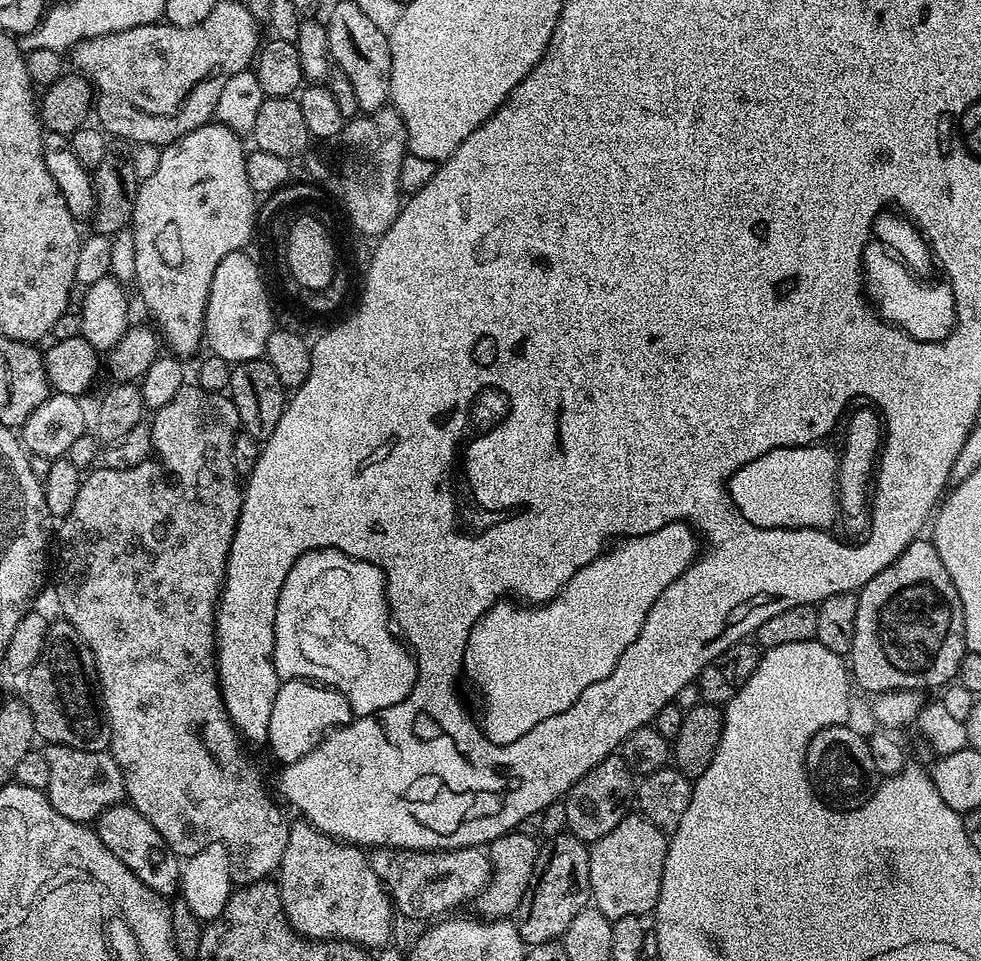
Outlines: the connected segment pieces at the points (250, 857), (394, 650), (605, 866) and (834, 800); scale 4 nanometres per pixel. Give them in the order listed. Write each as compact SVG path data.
M188 382L178 390L178 394L174 394L174 398L170 398L170 402L166 402L166 406L155 409L150 421L154 455L130 469L100 466L89 471L81 479L78 498L70 514L66 514L59 521L60 581L56 584L56 596L60 599L59 615L68 620L70 626L78 630L78 634L82 634L82 642L86 642L86 646L92 651L96 675L100 677L104 713L108 716L112 735L110 751L124 775L127 803L143 814L146 822L150 822L150 826L154 826L154 830L162 834L172 851L181 858L194 855L210 843L224 843L233 877L241 885L253 884L256 880L269 879L279 869L286 851L289 825L284 822L279 806L268 797L259 770L248 761L248 756L244 753L245 745L228 716L220 693L220 675L216 673L216 606L220 599L220 590L224 586L226 562L238 526L242 499L242 484L234 470L232 457L234 438L237 432L241 431L238 410L231 395L202 390L199 384Z
M320 544L318 546L313 546L313 548L304 548L304 552L296 552L296 556L292 556L292 564L288 564L289 573L286 574L286 579L282 584L282 590L294 590L292 594L296 596L296 590L300 590L300 596L304 594L302 590L306 590L306 596L310 596L310 598L306 598L306 602L302 600L302 598L298 598L298 602L296 602L296 598L294 600L284 600L284 592L282 590L279 591L279 598L276 604L282 604L282 612L288 608L288 616L286 618L282 618L282 620L288 620L288 618L294 618L294 620L290 620L290 622L282 622L286 628L277 628L274 626L274 654L272 655L272 661L274 662L274 670L280 675L281 681L286 680L296 680L296 674L302 674L306 668L298 668L298 660L304 660L304 656L300 654L300 650L298 650L298 646L296 646L296 642L294 642L294 632L296 632L296 628L294 630L290 630L290 626L298 626L298 624L302 624L306 618L306 614L310 616L310 614L314 614L314 616L318 616L316 612L320 612L322 610L322 606L324 606L324 620L326 620L326 628L334 628L334 640L336 640L336 628L342 628L342 652L344 652L344 648L348 648L352 654L356 654L356 650L360 648L362 650L362 654L364 654L364 650L366 650L366 658L372 658L372 666L370 664L366 664L366 670L362 670L362 674L364 672L390 672L390 682L394 682L394 688L390 688L390 694L394 694L394 702L397 704L398 702L402 702L402 698L406 698L410 694L410 690L414 690L414 686L416 685L416 662L415 659L409 651L407 647L399 639L398 641L392 637L392 632L394 634L402 633L402 622L400 621L400 616L396 616L396 604L392 604L392 580L388 580L388 572L384 568L384 564L376 564L376 560L368 560L368 556L356 556L352 552L344 552L344 548L339 548L337 544Z
M629 814L610 830L601 840L595 841L589 847L590 858L590 886L592 887L591 903L609 920L626 918L627 916L647 917L655 909L658 902L658 894L662 890L662 870L666 866L666 854L668 853L669 837L654 822L650 822L645 816Z
M830 725L818 730L808 744L808 780L816 795L829 805L841 810L855 808L867 802L876 792L882 777L875 766L874 754L864 736L860 737L851 726Z

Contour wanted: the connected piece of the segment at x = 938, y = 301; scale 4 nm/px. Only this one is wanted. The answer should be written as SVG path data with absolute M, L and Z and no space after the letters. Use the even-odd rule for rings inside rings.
M875 238L869 239L868 244L864 247L861 271L865 281L865 289L873 300L881 319L887 320L895 327L900 327L918 341L940 343L952 333L956 324L956 299L951 284L942 280L928 284L926 280L917 278L900 259L886 249L883 242Z

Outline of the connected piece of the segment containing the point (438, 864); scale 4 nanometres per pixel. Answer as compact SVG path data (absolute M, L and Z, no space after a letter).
M477 846L475 848L441 848L439 850L433 850L430 852L417 852L411 848L374 848L374 849L371 849L370 855L368 856L368 860L369 860L370 866L373 867L374 874L376 874L378 876L378 878L381 880L382 884L384 885L388 895L391 896L391 901L394 905L395 911L397 913L399 913L399 915L401 912L402 915L409 916L409 918L412 920L428 920L428 921L424 921L424 922L432 922L432 921L435 921L437 918L447 917L449 914L455 913L457 910L460 910L460 909L455 910L455 908L462 907L463 904L467 902L467 900L468 900L468 903L475 901L476 897L479 896L480 893L484 891L484 888L486 887L486 885L489 884L490 881L492 881L492 863L490 862L490 860L488 858L487 851L485 851L485 849L483 847L480 847L480 846Z

